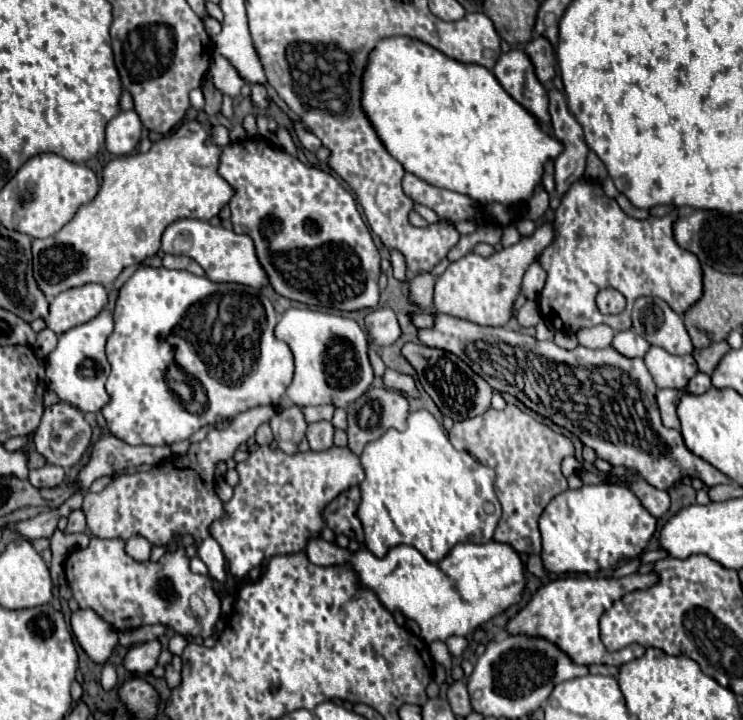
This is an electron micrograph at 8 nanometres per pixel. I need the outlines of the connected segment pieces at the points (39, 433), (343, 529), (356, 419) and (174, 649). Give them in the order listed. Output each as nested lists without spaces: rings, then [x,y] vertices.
[[[60,401],[50,407],[44,407],[42,421],[40,421],[38,429],[34,431],[34,447],[46,459],[46,463],[70,469],[72,465],[76,465],[82,459],[90,441],[92,441],[92,425],[90,425],[90,421],[86,421],[84,413],[78,411],[74,405]]]
[[[350,487],[348,491],[338,495],[324,509],[324,521],[334,533],[346,535],[346,537],[356,539],[356,541],[362,543],[364,541],[364,533],[362,533],[360,519],[356,515],[358,505],[360,505],[360,489],[358,487]]]
[[[370,387],[360,399],[350,403],[346,407],[348,413],[348,447],[360,455],[364,445],[382,437],[388,429],[398,429],[402,431],[406,427],[406,417],[408,417],[408,397],[402,395],[400,391],[390,391],[390,389],[376,389]]]
[[[175,633],[169,640],[168,649],[172,654],[181,656],[186,645],[188,645],[187,639],[178,633]]]

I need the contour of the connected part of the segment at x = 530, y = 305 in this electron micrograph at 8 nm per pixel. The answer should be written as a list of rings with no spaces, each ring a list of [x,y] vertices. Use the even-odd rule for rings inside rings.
[[[526,301],[518,313],[516,313],[516,319],[520,323],[520,327],[534,327],[542,317],[540,317],[540,311],[538,311],[538,305],[536,301]]]

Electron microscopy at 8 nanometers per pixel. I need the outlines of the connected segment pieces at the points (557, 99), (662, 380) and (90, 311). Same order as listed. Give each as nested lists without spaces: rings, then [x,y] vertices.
[[[556,87],[548,89],[550,97],[550,117],[552,117],[552,131],[554,137],[562,143],[562,153],[556,157],[556,193],[564,195],[568,187],[578,181],[586,167],[588,145],[582,135],[582,127],[570,115],[566,107],[566,97]]]
[[[650,347],[650,351],[644,355],[644,363],[658,389],[684,389],[698,373],[692,355],[670,355],[662,347]]]
[[[98,283],[72,287],[68,291],[62,291],[50,301],[50,315],[46,319],[46,325],[56,335],[62,335],[70,327],[94,319],[106,307],[106,303],[108,303],[108,293]]]

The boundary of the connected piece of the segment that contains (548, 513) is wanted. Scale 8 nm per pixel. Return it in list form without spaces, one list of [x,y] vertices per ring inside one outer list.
[[[582,485],[556,495],[540,515],[542,563],[550,573],[598,573],[624,557],[638,557],[656,531],[656,519],[622,485]]]

